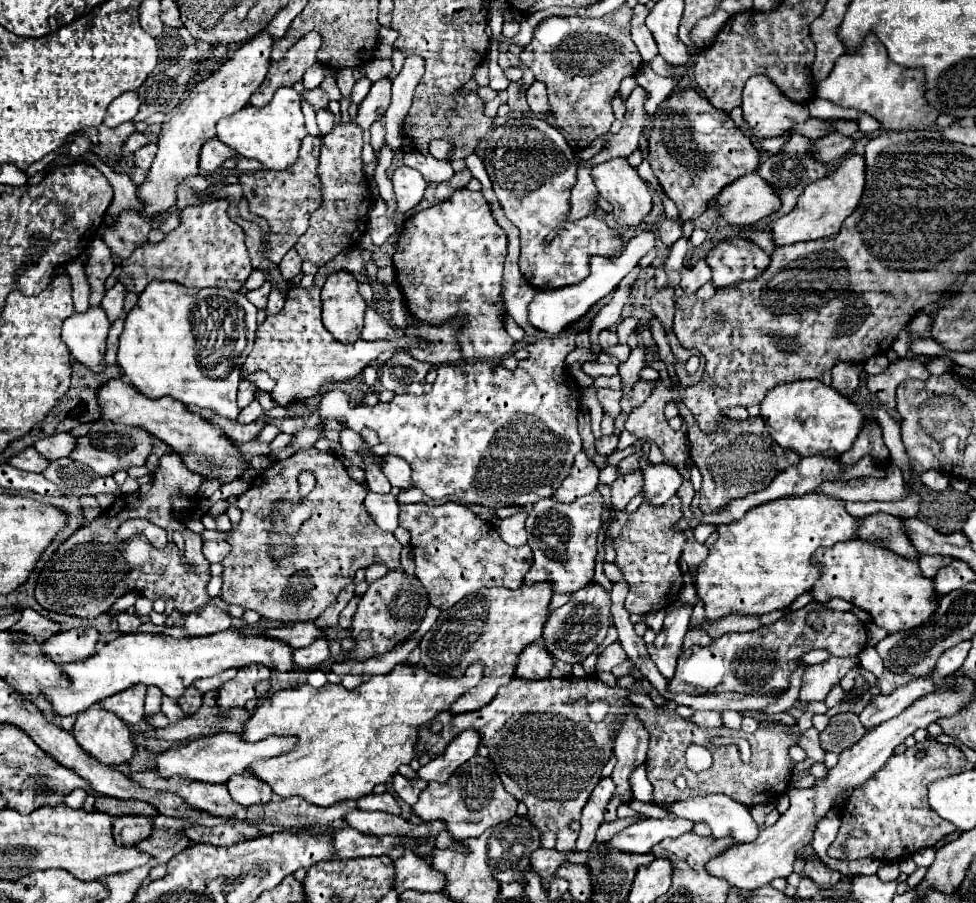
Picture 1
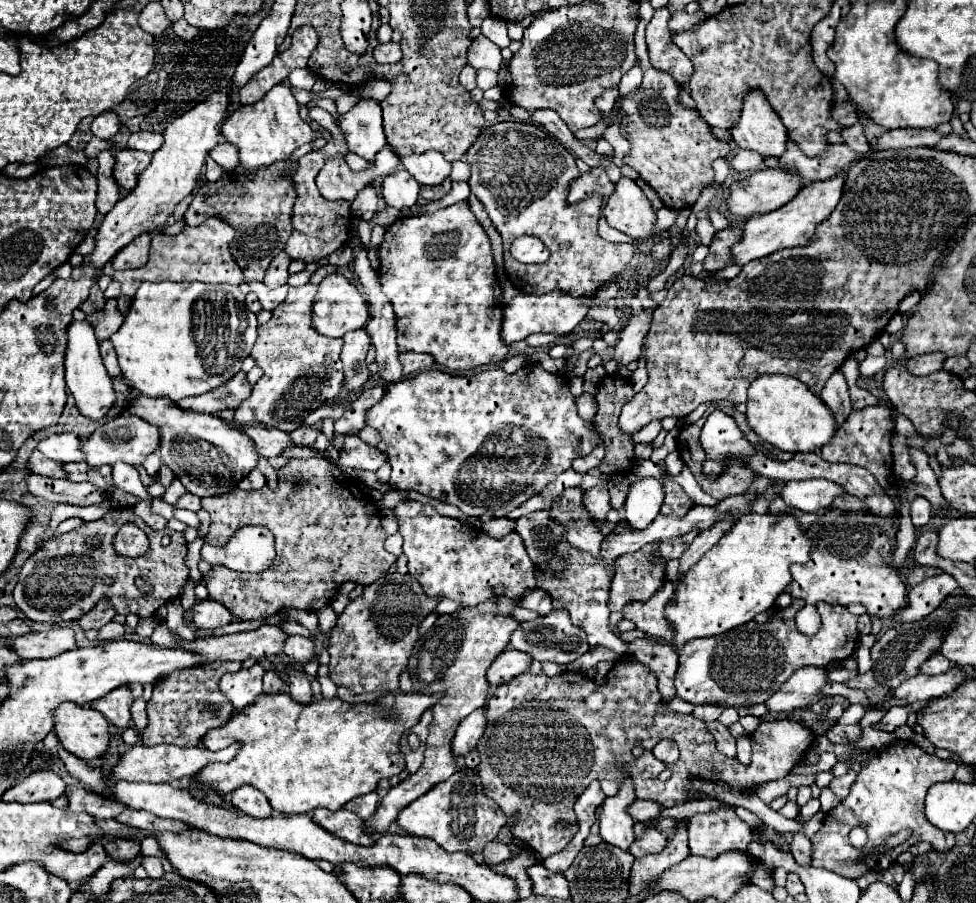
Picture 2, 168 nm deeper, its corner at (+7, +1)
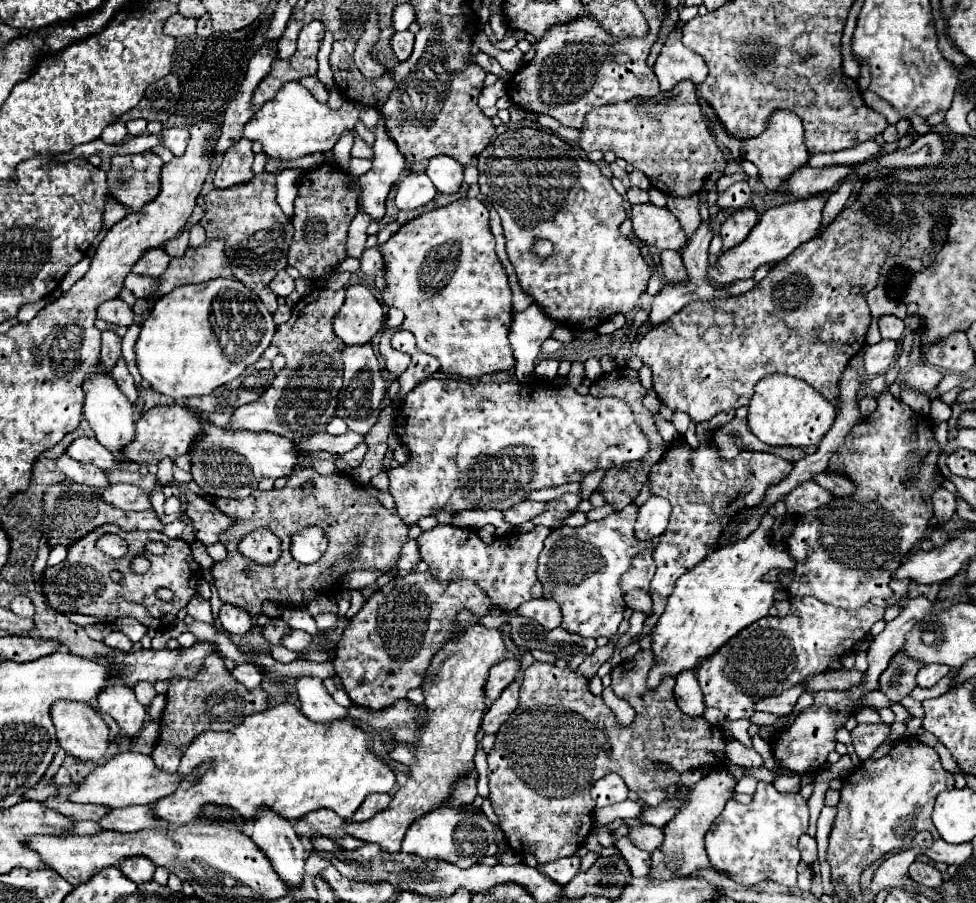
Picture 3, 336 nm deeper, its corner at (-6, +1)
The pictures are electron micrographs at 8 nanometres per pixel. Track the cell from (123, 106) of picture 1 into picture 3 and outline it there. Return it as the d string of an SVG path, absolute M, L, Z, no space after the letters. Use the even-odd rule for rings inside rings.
M112 123L112 125L108 125L106 129L104 129L104 133L102 133L102 141L104 143L112 143L112 145L118 145L118 143L122 143L124 139L128 137L128 131L126 131L126 125L124 123Z

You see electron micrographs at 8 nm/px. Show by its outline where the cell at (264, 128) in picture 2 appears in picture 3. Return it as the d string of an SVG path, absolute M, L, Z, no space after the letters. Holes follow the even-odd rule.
M298 81L284 83L276 97L268 101L244 127L244 137L250 141L260 141L264 153L274 161L294 161L310 153L330 151L344 131L356 127L360 105L346 101L340 109L330 109L326 103L314 99L314 95L302 87Z

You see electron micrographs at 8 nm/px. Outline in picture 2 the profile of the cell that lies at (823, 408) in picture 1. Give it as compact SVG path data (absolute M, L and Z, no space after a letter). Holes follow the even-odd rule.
M761 375L749 387L747 421L753 431L773 447L789 453L819 451L837 433L837 421L823 399L789 375Z

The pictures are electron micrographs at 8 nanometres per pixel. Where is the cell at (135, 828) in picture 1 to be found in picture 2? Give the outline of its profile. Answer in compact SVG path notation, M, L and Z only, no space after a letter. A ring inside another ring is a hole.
M115 837L111 841L105 841L105 851L109 857L115 857L119 861L129 861L139 855L141 847L137 841L123 841L123 839Z

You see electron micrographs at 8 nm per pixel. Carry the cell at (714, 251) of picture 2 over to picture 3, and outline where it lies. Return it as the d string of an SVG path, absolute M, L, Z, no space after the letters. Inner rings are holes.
M742 207L734 211L720 227L720 237L724 243L722 251L732 249L734 245L742 243L756 223L758 223L758 213L752 207Z

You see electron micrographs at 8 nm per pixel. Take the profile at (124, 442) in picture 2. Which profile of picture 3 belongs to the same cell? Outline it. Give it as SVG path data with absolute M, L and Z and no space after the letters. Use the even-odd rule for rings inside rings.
M158 405L148 409L136 423L136 439L124 447L124 455L140 465L158 465L164 457L176 459L178 455L186 455L190 445L202 435L200 413L188 409L184 405Z

